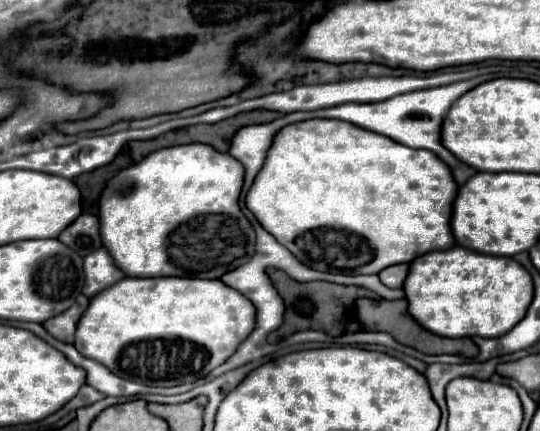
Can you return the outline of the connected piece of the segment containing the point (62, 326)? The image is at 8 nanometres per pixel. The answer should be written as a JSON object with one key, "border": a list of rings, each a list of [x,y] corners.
{"border":[[[74,303],[68,311],[64,311],[64,313],[56,315],[56,317],[48,319],[44,323],[44,327],[56,339],[60,339],[64,343],[74,343],[74,331],[76,331],[76,325],[78,325],[82,313],[84,313],[84,309],[78,303]]]}

